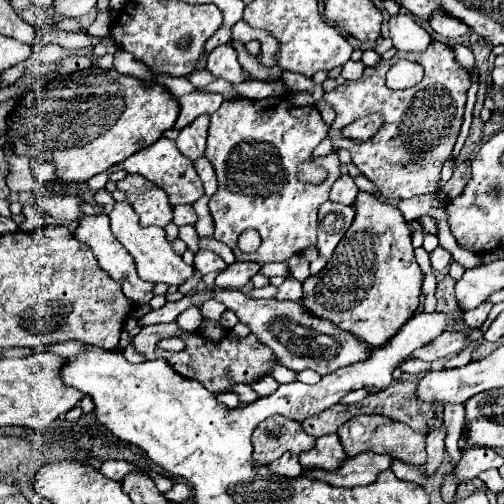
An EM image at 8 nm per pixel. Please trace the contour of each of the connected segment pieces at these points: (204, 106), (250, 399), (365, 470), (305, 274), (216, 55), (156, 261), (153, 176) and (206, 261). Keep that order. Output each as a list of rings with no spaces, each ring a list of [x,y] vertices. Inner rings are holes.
[[[193,92],[193,94],[187,94],[187,96],[181,96],[177,98],[179,104],[181,104],[181,112],[179,112],[179,118],[175,122],[175,128],[177,130],[183,130],[187,124],[191,124],[197,116],[203,116],[203,114],[213,114],[217,112],[217,108],[223,104],[223,96],[221,94],[207,94],[207,92]]]
[[[235,384],[233,386],[233,392],[245,402],[245,404],[253,404],[259,396],[255,394],[255,390],[251,388],[251,386],[247,386],[247,384]]]
[[[363,452],[359,456],[347,458],[337,472],[307,470],[307,472],[303,472],[303,476],[319,478],[319,480],[323,480],[331,486],[339,486],[339,488],[353,488],[353,486],[373,484],[381,472],[391,468],[391,462],[393,462],[391,456],[383,456],[383,454],[375,454],[375,452]]]
[[[301,254],[291,256],[285,264],[289,266],[291,276],[295,276],[297,280],[301,280],[301,282],[303,282],[303,280],[307,280],[307,278],[309,278],[309,262],[307,262]]]
[[[231,44],[217,46],[207,58],[207,70],[215,78],[223,78],[227,82],[243,82],[243,68],[237,60],[237,52]]]
[[[123,200],[123,202],[115,202],[111,214],[109,214],[109,222],[111,222],[111,232],[115,234],[115,238],[131,252],[131,256],[135,258],[137,264],[137,272],[143,280],[151,280],[151,282],[165,282],[169,286],[181,286],[191,274],[193,274],[193,266],[185,264],[181,260],[181,256],[177,256],[171,248],[171,244],[165,238],[165,230],[151,226],[151,228],[143,228],[137,220],[137,214],[133,212],[133,206]]]
[[[159,138],[157,142],[153,142],[151,146],[135,152],[133,156],[129,156],[123,162],[123,168],[131,174],[139,174],[147,180],[151,180],[155,186],[159,186],[161,190],[165,190],[165,194],[169,196],[171,206],[179,206],[179,204],[193,204],[204,195],[203,184],[195,172],[195,166],[189,158],[181,156],[181,152],[175,146],[175,140],[169,138]]]
[[[199,250],[195,254],[195,260],[193,260],[193,266],[197,272],[201,272],[203,276],[209,274],[209,272],[223,272],[227,268],[227,264],[217,256],[213,254],[211,250]]]

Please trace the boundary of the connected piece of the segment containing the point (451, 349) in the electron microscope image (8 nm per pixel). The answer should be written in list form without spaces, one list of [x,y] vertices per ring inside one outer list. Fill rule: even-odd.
[[[443,332],[441,336],[437,336],[437,340],[431,340],[429,344],[425,344],[425,348],[417,348],[417,352],[409,356],[409,360],[419,358],[419,360],[433,362],[435,358],[453,356],[463,348],[465,340],[467,340],[467,332]]]

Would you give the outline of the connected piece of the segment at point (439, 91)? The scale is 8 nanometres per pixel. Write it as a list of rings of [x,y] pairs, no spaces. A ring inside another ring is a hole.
[[[433,40],[427,50],[413,52],[411,56],[413,62],[423,66],[423,80],[409,90],[389,90],[385,86],[385,74],[399,58],[403,58],[403,52],[397,52],[393,60],[381,60],[377,66],[365,68],[359,80],[347,80],[335,90],[325,92],[325,98],[337,112],[337,118],[329,130],[333,150],[345,148],[351,154],[353,164],[359,168],[359,172],[377,184],[381,198],[389,200],[439,192],[441,166],[453,152],[463,122],[467,90],[471,86],[471,76],[455,60],[453,50],[447,44]],[[373,112],[383,114],[385,124],[371,142],[353,144],[341,136],[343,126]],[[417,152],[423,152],[423,160],[419,160]]]

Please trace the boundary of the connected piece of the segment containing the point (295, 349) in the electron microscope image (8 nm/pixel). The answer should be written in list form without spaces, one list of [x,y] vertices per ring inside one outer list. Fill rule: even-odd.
[[[215,288],[215,290],[201,290],[201,292],[191,294],[191,296],[183,296],[179,302],[167,302],[163,308],[147,312],[137,322],[137,326],[149,326],[149,324],[159,324],[159,322],[175,322],[177,316],[183,310],[187,310],[191,306],[201,306],[207,300],[219,300],[229,310],[233,310],[237,314],[237,318],[241,322],[245,322],[251,328],[251,332],[265,346],[269,346],[275,352],[275,356],[279,358],[279,362],[283,366],[287,366],[289,370],[301,372],[301,370],[311,368],[311,370],[319,372],[321,376],[325,376],[325,374],[335,372],[337,368],[357,364],[357,362],[365,360],[365,356],[371,356],[371,348],[367,348],[363,342],[359,342],[353,334],[337,328],[329,320],[321,320],[321,318],[307,314],[299,302],[279,302],[279,300],[273,300],[273,298],[271,300],[249,300],[239,290],[219,290],[219,288]]]

